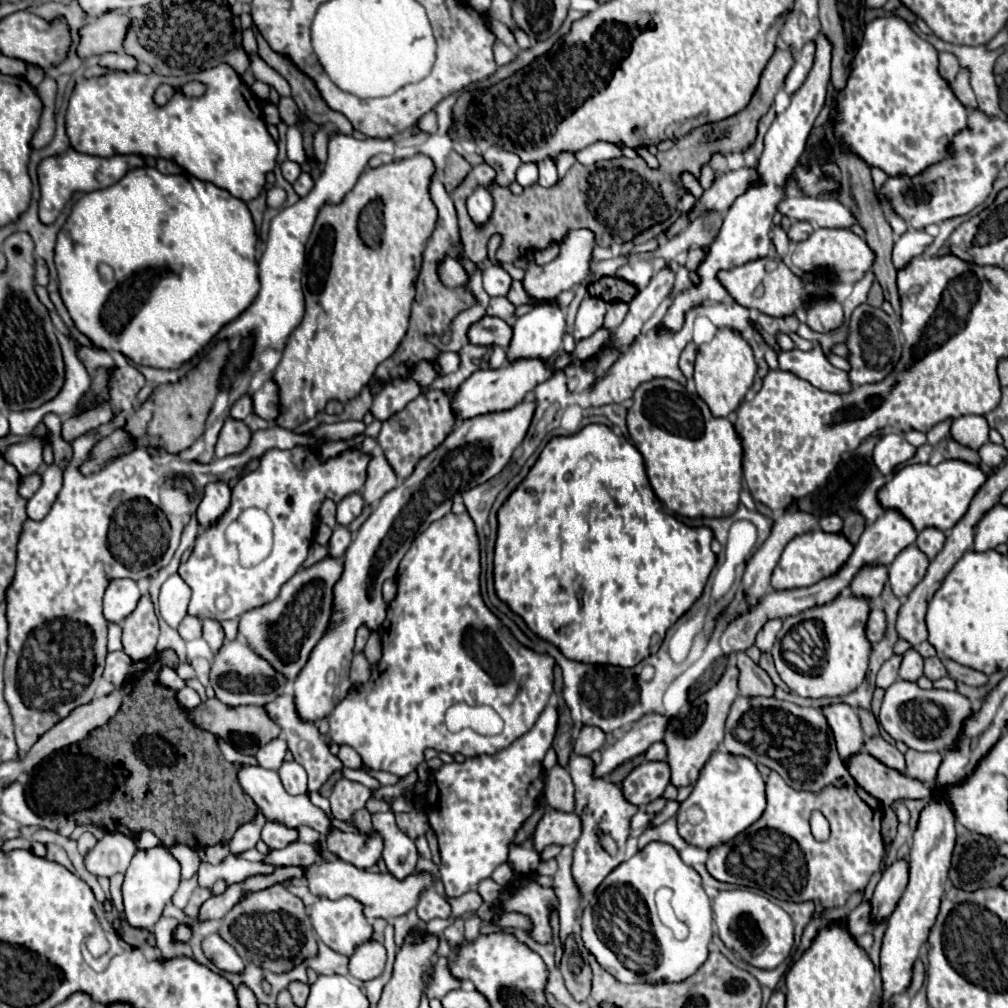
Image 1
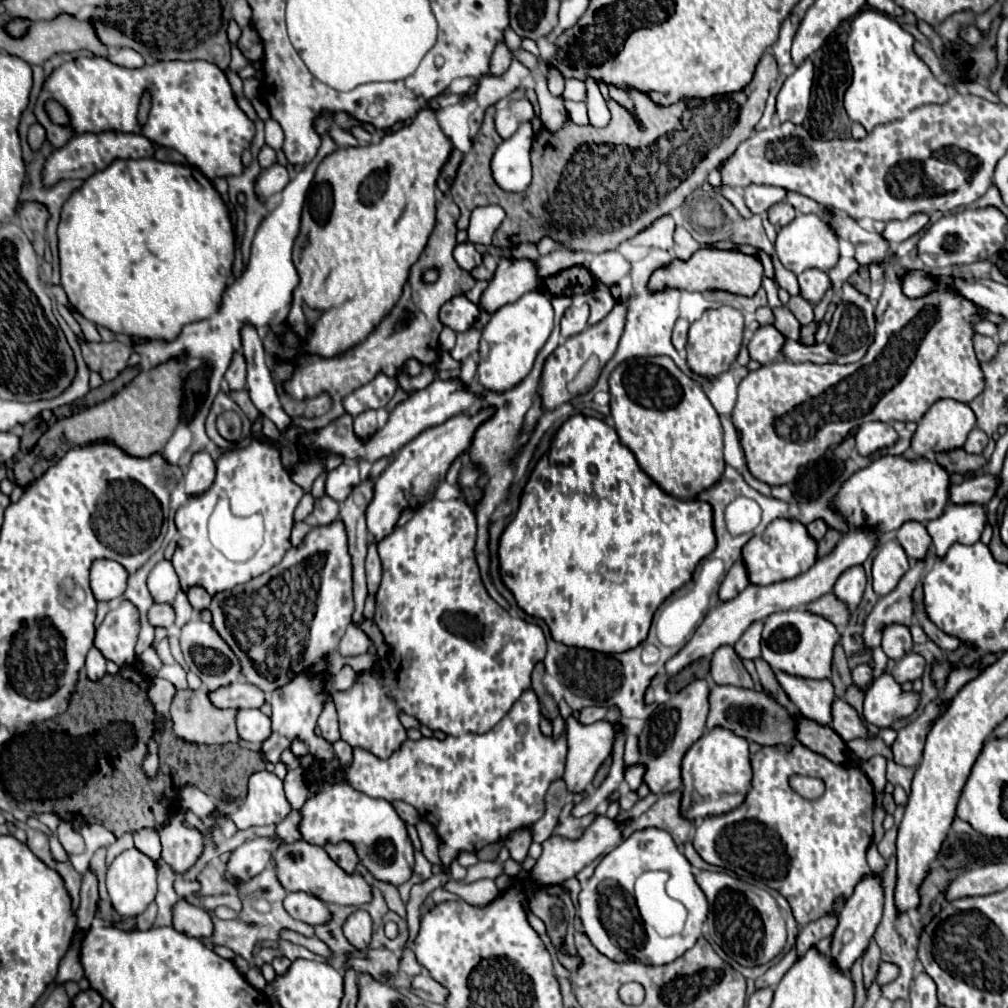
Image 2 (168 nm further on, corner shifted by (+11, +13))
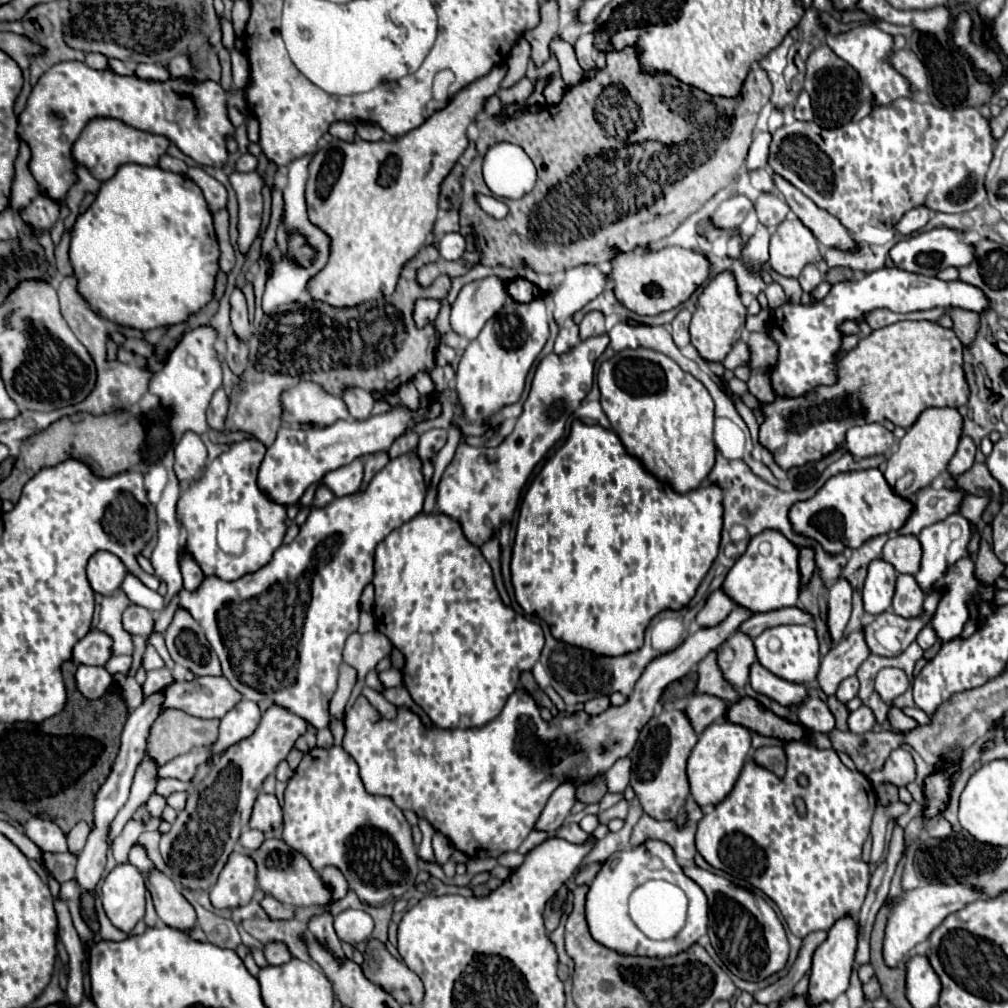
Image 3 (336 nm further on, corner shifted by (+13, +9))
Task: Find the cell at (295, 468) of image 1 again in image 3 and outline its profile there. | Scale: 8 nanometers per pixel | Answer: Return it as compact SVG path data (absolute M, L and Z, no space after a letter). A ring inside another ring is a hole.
M241 441L221 453L217 459L205 465L201 477L197 477L191 487L181 495L177 503L177 519L187 531L187 539L181 547L181 555L191 555L201 567L205 577L219 577L223 581L237 581L243 575L255 573L265 567L273 553L283 545L287 531L287 505L275 503L267 493L257 485L257 475L267 447L259 441ZM225 521L235 529L247 529L249 537L245 543L245 553L241 557L225 555L217 547L217 523Z

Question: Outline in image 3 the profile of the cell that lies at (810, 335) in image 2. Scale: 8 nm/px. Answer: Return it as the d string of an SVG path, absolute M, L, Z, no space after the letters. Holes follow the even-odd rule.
M899 267L879 269L865 279L835 283L829 295L811 305L785 303L771 313L769 335L779 343L779 363L771 369L773 391L787 395L803 395L817 385L835 383L835 351L839 351L841 331L837 325L845 319L863 319L871 309L887 307L893 313L909 313L933 307L959 307L975 313L989 309L985 293L965 281L941 281L937 277L915 275Z

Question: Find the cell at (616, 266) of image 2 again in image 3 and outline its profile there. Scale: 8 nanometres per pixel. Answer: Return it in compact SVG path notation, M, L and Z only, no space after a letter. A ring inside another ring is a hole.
M579 265L567 271L565 281L551 289L551 299L555 303L553 317L559 325L585 303L595 299L603 289L607 289L609 277L597 265Z

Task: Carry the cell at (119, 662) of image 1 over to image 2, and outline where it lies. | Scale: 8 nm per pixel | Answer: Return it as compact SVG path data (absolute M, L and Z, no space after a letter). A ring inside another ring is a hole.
M93 647L89 653L87 653L87 661L85 661L85 671L87 671L87 677L91 681L99 681L103 675L105 675L105 657Z

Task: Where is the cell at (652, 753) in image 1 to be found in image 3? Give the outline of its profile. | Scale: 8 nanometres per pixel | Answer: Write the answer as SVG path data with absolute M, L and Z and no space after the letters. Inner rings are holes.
M623 757L617 759L615 765L605 773L605 783L611 793L623 793L629 785L629 773L631 773L631 759Z

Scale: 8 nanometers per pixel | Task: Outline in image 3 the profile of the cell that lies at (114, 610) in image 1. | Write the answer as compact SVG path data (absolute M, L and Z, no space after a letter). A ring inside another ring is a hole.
M99 551L89 559L87 577L89 577L91 589L103 597L113 595L121 587L125 575L127 575L127 569L123 567L117 555Z

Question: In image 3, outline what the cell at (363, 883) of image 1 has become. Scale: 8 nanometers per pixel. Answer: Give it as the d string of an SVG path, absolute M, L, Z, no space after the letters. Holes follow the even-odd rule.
M267 839L259 851L249 853L257 863L257 883L259 887L291 907L307 907L307 905L327 905L333 901L331 889L323 883L321 873L311 867L307 857L295 849L291 849L285 841Z

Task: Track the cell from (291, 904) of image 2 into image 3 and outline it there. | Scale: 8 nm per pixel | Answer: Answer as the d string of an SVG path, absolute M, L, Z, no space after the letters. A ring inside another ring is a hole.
M267 895L263 899L263 909L267 911L267 915L271 919L293 919L295 917L295 907L289 907L289 905L283 905L279 903L275 897Z

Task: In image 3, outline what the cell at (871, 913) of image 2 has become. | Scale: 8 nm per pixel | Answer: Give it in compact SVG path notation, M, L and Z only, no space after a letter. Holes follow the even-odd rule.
M851 915L841 917L831 927L827 939L817 947L817 951L813 955L811 981L809 981L809 991L807 991L807 997L811 1003L835 1001L837 995L847 991L851 969L853 969L853 959L855 959L855 951L857 951L857 941L859 941L859 925Z

